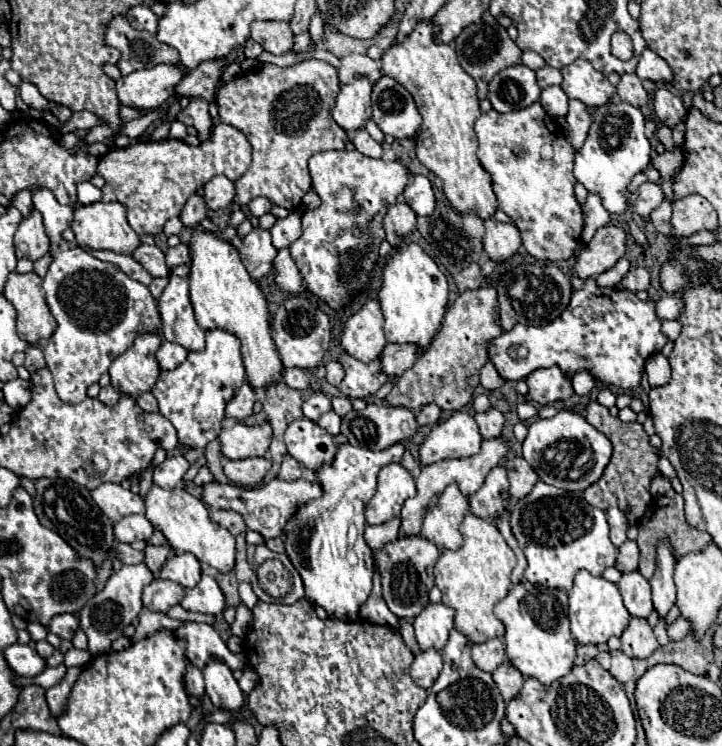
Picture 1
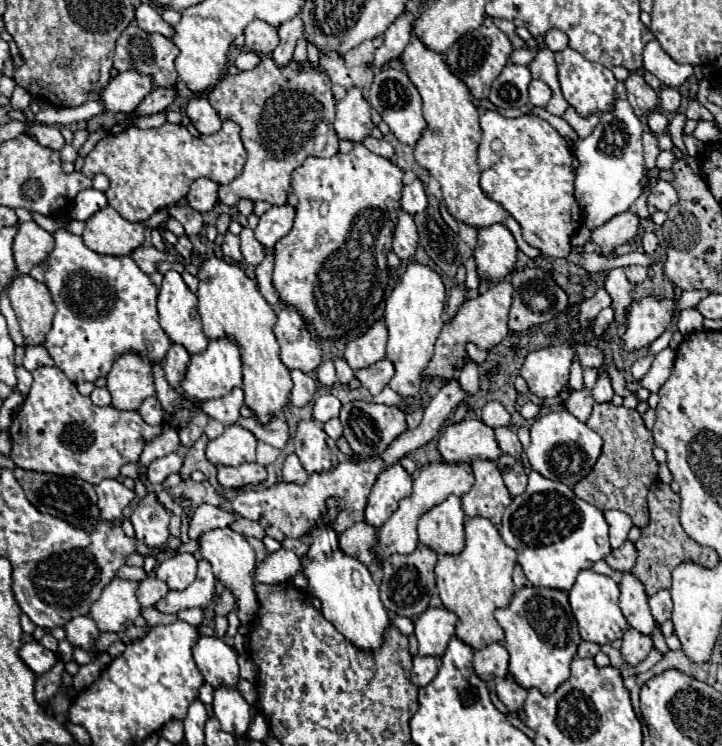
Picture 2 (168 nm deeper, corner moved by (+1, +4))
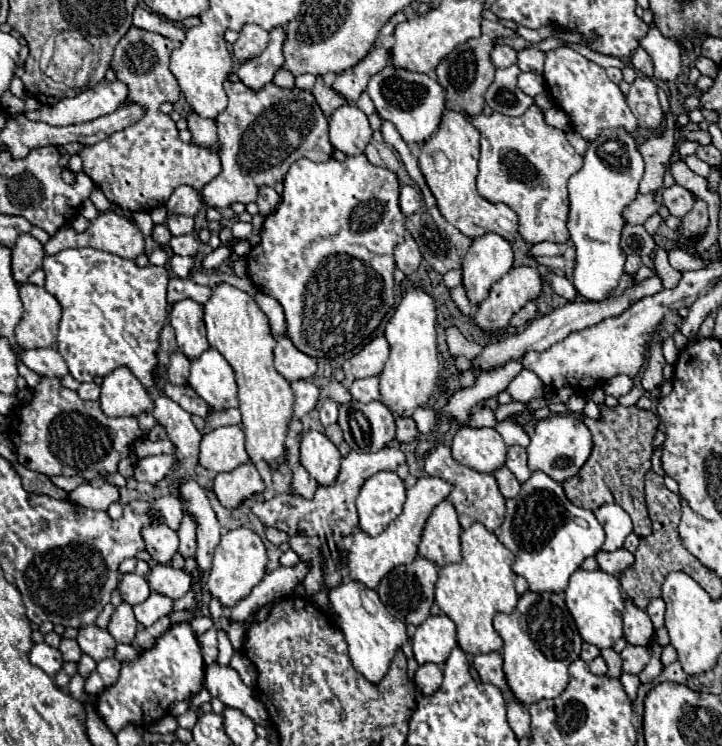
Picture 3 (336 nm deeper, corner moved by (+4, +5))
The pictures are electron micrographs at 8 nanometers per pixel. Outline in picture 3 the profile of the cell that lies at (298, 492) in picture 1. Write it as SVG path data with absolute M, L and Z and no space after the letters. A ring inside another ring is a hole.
M386 446L378 452L368 452L368 454L350 452L348 456L342 458L342 468L340 468L340 474L336 478L336 484L334 486L320 486L314 500L306 500L298 494L280 494L280 496L274 496L272 500L256 502L252 510L268 528L280 528L280 530L288 532L290 536L334 534L334 528L338 528L338 534L342 528L342 536L348 536L358 526L358 514L356 514L354 500L356 500L362 484L370 476L378 474L382 470L394 472L404 462L406 462L406 456L396 446Z

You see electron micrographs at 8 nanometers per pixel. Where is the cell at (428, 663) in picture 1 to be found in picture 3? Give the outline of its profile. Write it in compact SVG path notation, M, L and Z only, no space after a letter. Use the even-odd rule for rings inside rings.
M438 664L420 666L416 670L414 682L416 682L416 688L420 694L424 694L424 696L434 694L442 684L442 666L438 666Z

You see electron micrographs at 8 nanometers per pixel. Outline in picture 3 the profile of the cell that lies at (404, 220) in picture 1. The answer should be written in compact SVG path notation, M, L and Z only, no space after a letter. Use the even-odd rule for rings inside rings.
M406 238L402 244L398 244L394 256L396 256L396 266L406 276L414 274L418 270L418 266L420 266L420 260L422 260L420 250L418 250L418 246L416 246L416 242L412 238Z

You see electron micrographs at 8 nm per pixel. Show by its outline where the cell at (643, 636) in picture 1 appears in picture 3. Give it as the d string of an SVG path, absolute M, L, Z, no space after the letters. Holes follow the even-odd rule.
M626 644L626 648L622 650L622 672L628 672L628 674L640 674L648 660L650 660L650 650L648 648L634 648L630 644Z

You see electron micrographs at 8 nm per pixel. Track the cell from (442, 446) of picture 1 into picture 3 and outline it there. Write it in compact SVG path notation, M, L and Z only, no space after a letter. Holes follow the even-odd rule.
M462 426L454 434L450 446L456 462L476 472L488 472L488 474L504 466L508 452L508 446L494 428Z

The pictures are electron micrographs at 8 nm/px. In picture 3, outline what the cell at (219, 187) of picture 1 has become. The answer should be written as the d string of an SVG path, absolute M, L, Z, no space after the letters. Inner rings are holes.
M180 186L172 192L172 196L166 202L168 214L184 214L184 216L196 216L196 212L202 206L200 194L190 186Z

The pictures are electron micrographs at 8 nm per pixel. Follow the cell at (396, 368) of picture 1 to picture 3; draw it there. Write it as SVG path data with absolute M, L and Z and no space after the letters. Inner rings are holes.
M378 376L372 378L362 378L362 380L354 380L350 386L350 394L354 400L358 402L372 402L378 400Z

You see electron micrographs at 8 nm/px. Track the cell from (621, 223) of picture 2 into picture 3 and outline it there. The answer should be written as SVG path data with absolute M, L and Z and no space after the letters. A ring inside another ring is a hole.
M650 192L650 194L638 194L636 200L626 208L624 216L630 224L644 224L652 214L658 212L662 204L656 202L656 194Z

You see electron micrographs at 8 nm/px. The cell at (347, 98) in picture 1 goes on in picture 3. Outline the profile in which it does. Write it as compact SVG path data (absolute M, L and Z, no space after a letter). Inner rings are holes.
M344 104L330 116L330 142L346 156L358 156L372 140L372 128L362 110L354 104Z

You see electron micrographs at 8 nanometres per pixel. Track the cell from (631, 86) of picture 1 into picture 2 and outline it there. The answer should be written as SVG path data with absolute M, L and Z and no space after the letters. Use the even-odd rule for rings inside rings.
M631 73L625 81L627 101L637 113L651 113L657 107L657 93L643 81L643 75Z

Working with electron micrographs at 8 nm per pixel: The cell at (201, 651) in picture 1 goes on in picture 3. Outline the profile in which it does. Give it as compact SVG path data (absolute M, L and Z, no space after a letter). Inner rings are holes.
M216 662L206 666L206 686L210 694L222 700L228 708L240 710L260 726L268 724L268 710L230 666L220 666Z

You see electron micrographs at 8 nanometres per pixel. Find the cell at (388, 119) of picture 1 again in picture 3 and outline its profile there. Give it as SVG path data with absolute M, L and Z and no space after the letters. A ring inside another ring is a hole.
M386 66L370 78L368 94L378 114L390 120L408 144L412 142L422 144L438 130L438 124L444 112L444 90L436 78L430 78L428 74L406 72L394 66Z

